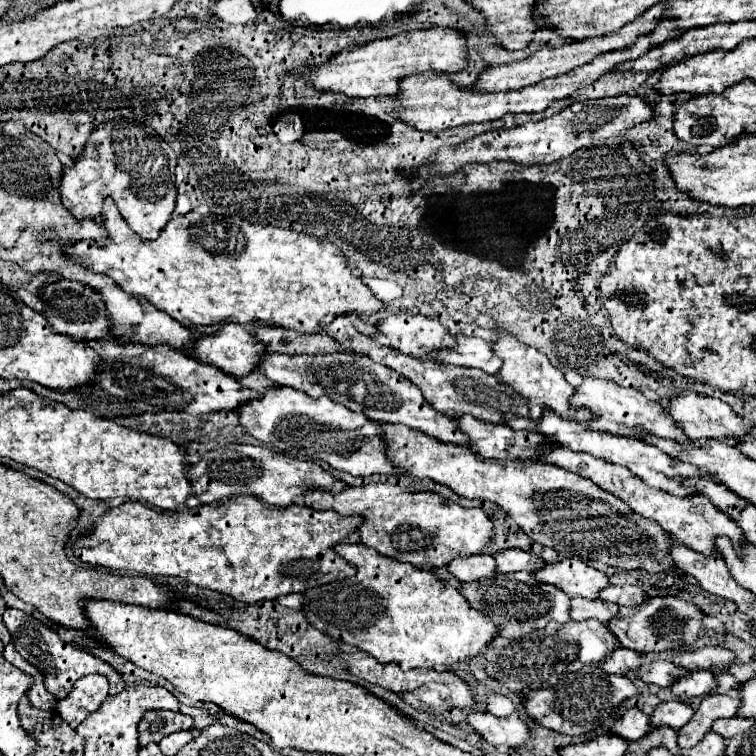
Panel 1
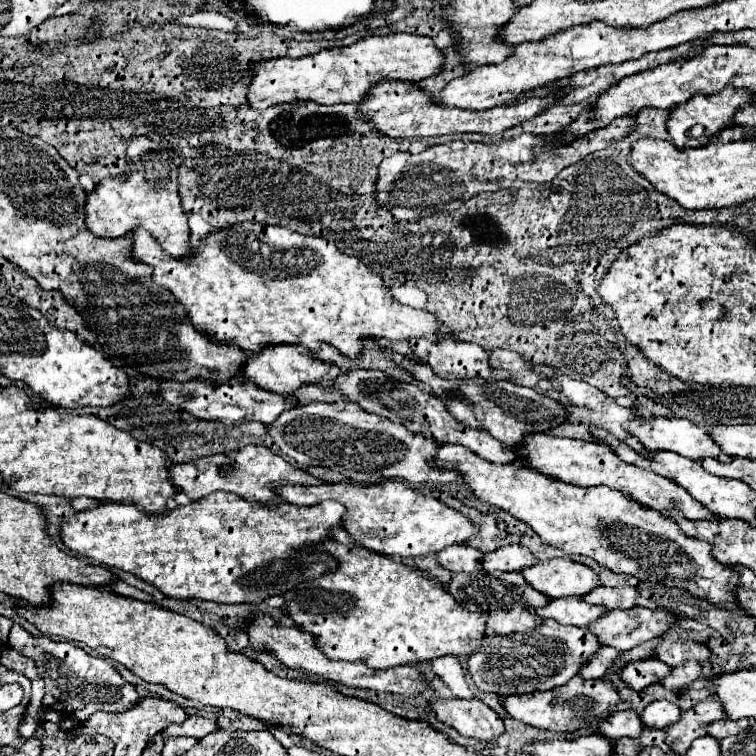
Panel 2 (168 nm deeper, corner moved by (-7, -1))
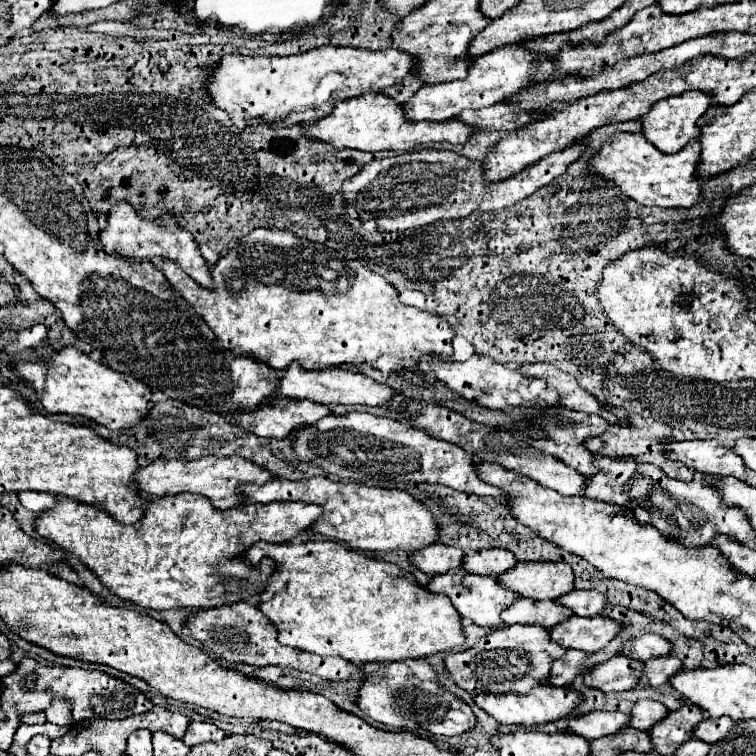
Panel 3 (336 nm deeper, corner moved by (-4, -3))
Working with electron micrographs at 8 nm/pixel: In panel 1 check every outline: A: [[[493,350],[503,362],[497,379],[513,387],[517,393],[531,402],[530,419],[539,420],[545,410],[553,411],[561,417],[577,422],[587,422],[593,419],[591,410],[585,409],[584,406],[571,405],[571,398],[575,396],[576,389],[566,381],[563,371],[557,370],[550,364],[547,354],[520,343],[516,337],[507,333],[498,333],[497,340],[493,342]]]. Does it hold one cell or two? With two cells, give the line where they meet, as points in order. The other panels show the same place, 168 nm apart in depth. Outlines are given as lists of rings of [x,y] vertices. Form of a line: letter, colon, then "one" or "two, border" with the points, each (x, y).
A: one

